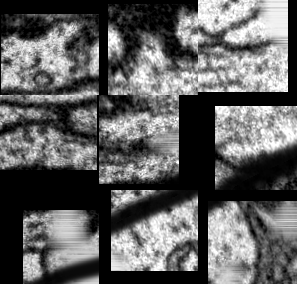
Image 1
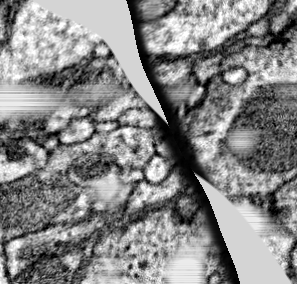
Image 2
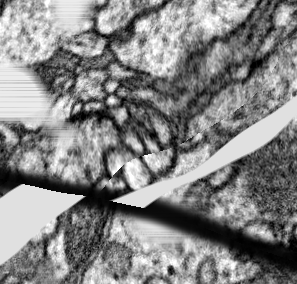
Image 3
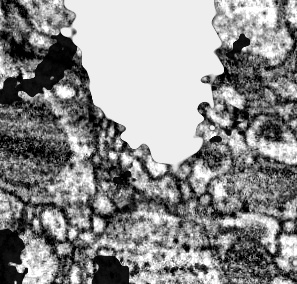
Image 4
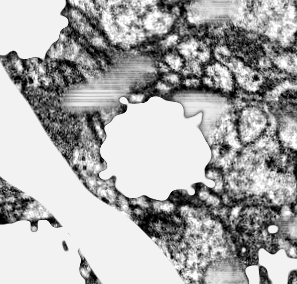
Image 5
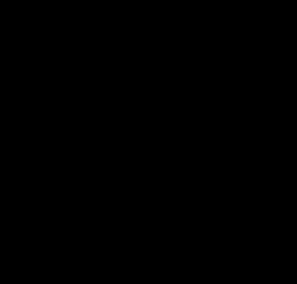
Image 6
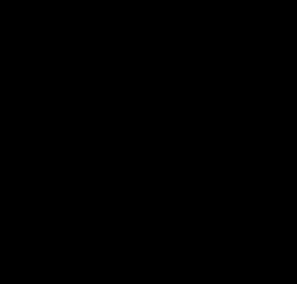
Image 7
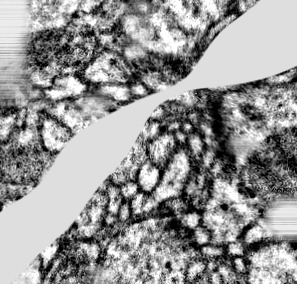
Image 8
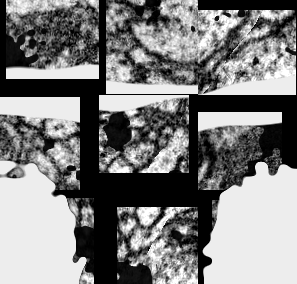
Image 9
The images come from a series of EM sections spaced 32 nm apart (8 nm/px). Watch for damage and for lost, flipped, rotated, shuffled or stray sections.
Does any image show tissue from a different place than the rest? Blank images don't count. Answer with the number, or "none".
1

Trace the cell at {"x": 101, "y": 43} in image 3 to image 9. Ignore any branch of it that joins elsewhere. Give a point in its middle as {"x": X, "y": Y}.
{"x": 114, "y": 20}

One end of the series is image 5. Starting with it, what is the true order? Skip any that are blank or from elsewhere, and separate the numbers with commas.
5, 3, 9, 8, 4, 2

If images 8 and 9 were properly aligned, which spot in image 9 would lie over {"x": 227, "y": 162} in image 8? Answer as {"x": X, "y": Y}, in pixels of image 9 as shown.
{"x": 206, "y": 168}

